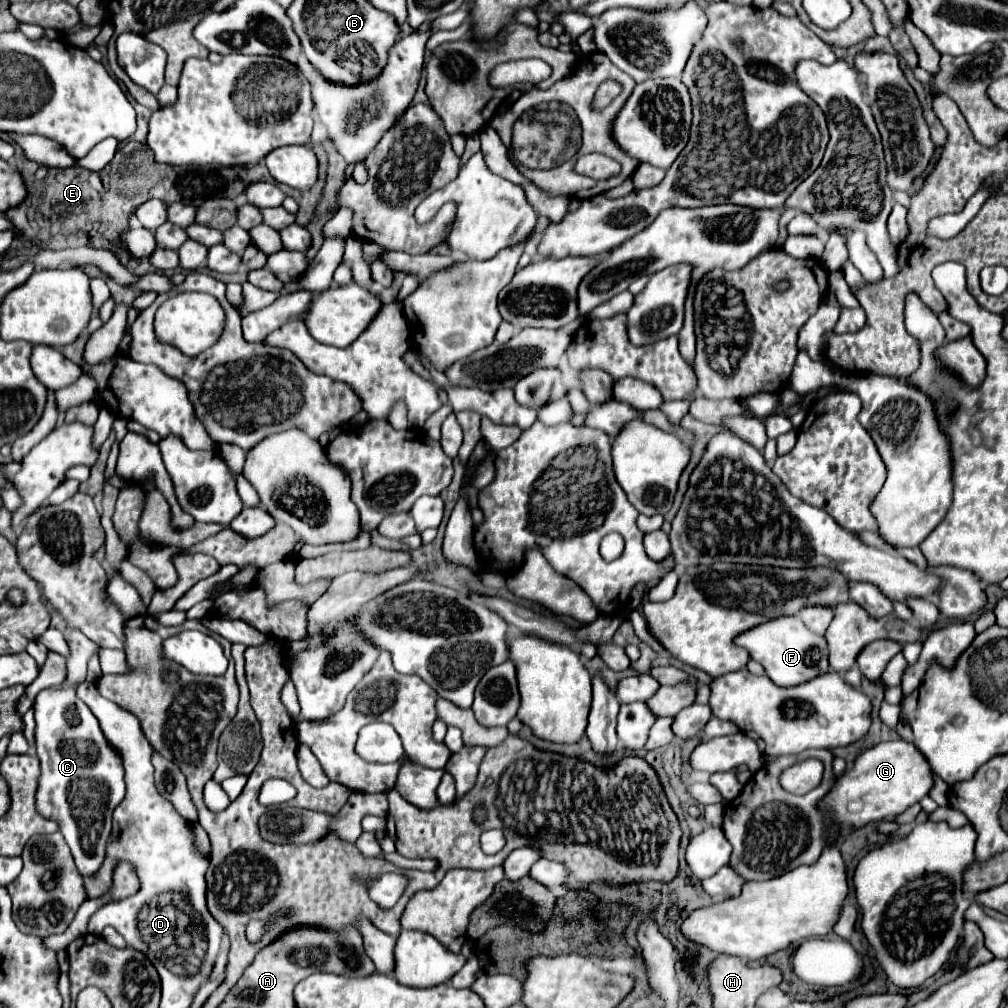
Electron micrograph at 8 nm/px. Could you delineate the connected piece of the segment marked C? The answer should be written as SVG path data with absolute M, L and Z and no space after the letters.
M68 630L66 636L69 642L66 684L44 688L34 700L36 752L42 764L36 806L42 816L60 824L80 874L96 876L106 856L112 812L124 798L124 768L120 754L108 746L92 710L76 696L76 686L80 684L77 681L85 680L87 663L98 650L98 644L79 630Z

